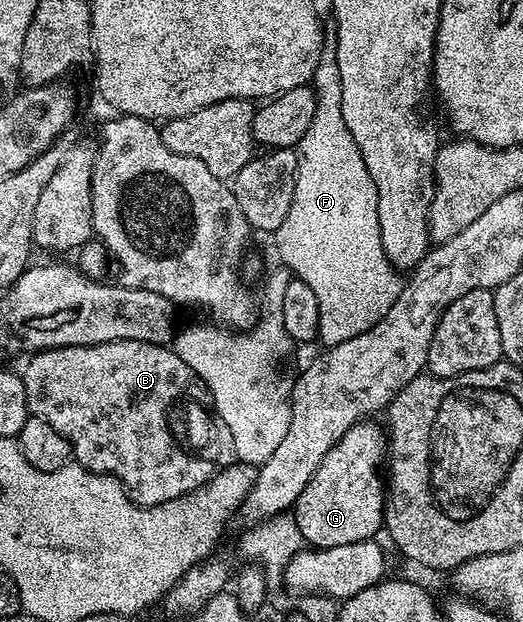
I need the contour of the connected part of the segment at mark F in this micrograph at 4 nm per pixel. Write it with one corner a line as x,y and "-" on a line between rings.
333,42
323,47
312,87
318,99
316,114
312,114
312,126
308,126
308,130
304,130
298,139
296,190
288,206
288,215
280,230
273,233
272,240
278,247
277,259
286,264
297,279
312,286
312,294
316,294
316,303
320,305
318,340
329,346
348,342
348,338
356,338
356,334
364,334
364,330
376,326
376,322
388,314
392,299
392,269
380,242
376,182
372,182
372,174
368,174
368,166
364,166
364,158
352,134
348,134
348,126
344,126
344,110
340,110
340,66
336,62
336,46

